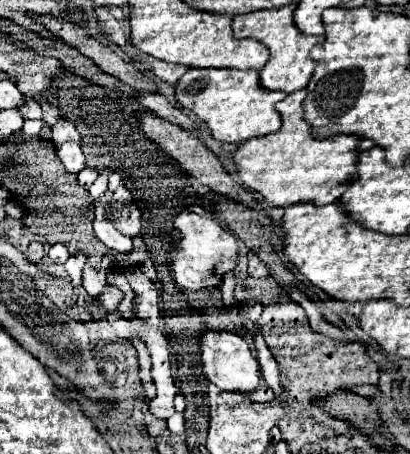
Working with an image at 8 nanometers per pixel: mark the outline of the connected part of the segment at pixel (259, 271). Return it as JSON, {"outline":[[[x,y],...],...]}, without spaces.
{"outline":[[[254,252],[248,254],[248,276],[252,278],[268,278],[270,270],[266,268],[266,264],[262,260],[258,260],[258,256]]]}

